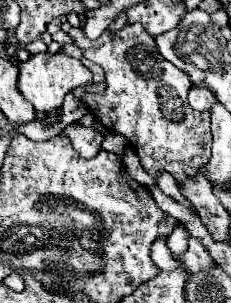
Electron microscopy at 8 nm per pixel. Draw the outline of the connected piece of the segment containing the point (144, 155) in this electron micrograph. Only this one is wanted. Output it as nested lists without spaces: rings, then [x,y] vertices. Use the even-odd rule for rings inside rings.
[[[124,26],[120,36],[104,32],[96,40],[88,40],[82,28],[70,30],[72,40],[80,46],[82,56],[106,70],[106,92],[84,94],[88,110],[112,132],[122,134],[136,150],[142,168],[156,178],[160,172],[168,172],[176,182],[184,182],[184,164],[202,168],[210,156],[212,134],[210,134],[210,112],[194,112],[186,100],[190,90],[190,78],[186,72],[174,68],[170,62],[158,56],[154,38],[140,26]],[[134,50],[136,52],[128,52]]]

